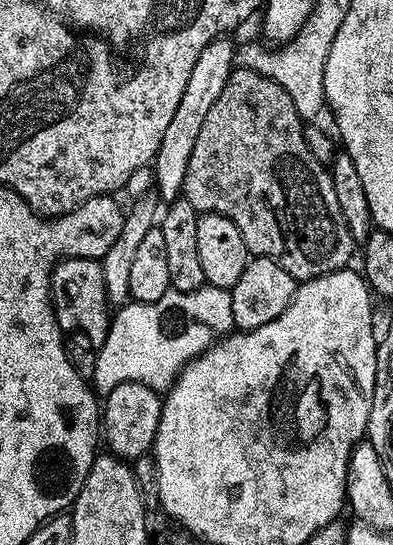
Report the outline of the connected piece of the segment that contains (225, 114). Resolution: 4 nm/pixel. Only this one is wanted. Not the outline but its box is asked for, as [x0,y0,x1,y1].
[183,66,343,282]

